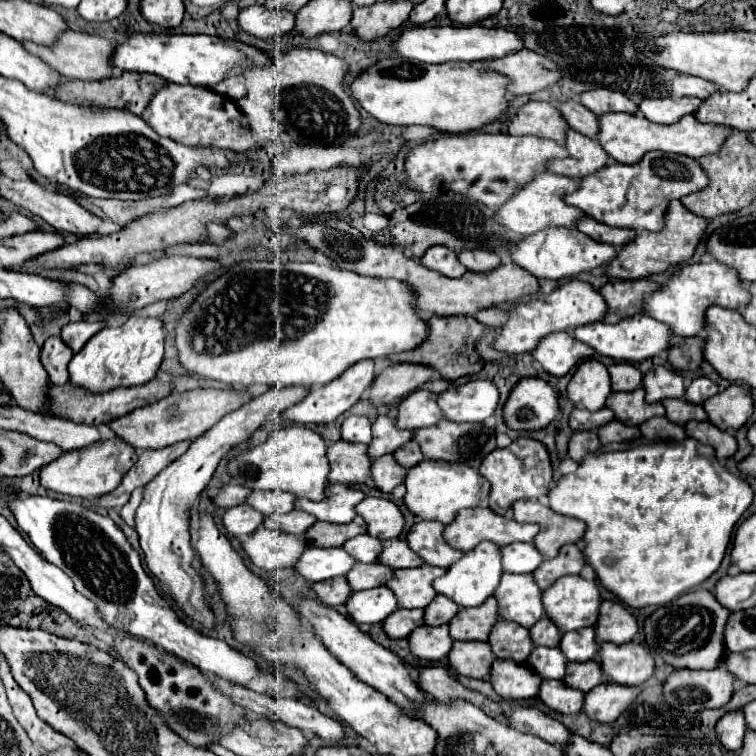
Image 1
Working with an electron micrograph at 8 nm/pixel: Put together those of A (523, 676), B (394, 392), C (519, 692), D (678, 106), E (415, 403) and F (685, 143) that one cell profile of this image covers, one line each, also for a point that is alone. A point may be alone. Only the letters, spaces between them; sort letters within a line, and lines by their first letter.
A C
B
D
E
F

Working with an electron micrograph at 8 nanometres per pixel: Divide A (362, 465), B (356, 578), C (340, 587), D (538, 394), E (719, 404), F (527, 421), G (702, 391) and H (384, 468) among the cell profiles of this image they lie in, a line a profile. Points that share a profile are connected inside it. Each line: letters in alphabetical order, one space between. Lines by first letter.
A
B
C
D F
E
G
H

